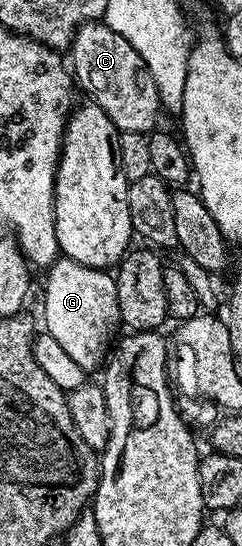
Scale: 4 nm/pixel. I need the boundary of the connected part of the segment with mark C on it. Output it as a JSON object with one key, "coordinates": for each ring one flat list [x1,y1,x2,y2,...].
{"coordinates":[[94,20,78,27,70,46,70,63,79,85,98,107,104,109,120,133,140,132,150,134,157,128,158,115,162,113,159,90,148,72,144,59,105,22]]}

